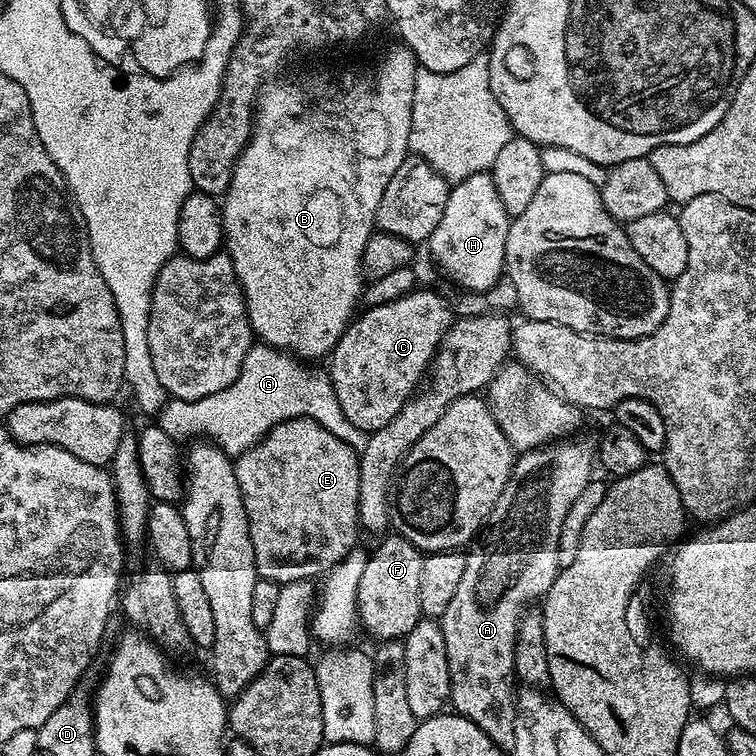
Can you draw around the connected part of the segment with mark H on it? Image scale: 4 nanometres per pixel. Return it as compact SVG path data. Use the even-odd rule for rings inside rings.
M491 171L470 174L470 178L455 181L449 187L446 210L442 210L442 218L438 221L438 226L434 226L434 230L428 235L426 247L432 255L433 262L454 283L461 284L464 292L485 292L490 290L490 286L499 282L501 276L505 275L504 259L506 258L506 234L509 223L508 211L502 206L502 200L498 198Z

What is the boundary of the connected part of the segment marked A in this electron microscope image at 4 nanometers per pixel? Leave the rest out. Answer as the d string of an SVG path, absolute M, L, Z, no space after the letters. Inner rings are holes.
M565 438L559 442L553 442L544 445L543 448L530 448L527 452L515 457L512 473L506 482L506 486L502 490L502 494L498 494L498 502L494 502L494 510L490 510L487 520L484 522L483 528L476 533L474 543L466 552L466 570L462 574L462 583L458 586L458 591L454 593L454 599L450 602L450 606L446 606L446 614L439 617L438 623L442 630L442 638L446 638L446 658L450 666L450 704L455 715L470 718L470 722L474 722L474 726L478 726L478 730L482 730L482 734L486 734L486 738L490 738L498 745L499 748L510 750L514 746L514 722L516 721L516 698L517 693L512 692L512 680L514 684L514 646L516 645L516 635L518 634L518 626L524 613L529 611L531 600L536 602L543 601L544 595L550 590L550 586L554 582L554 578L560 573L558 566L558 534L562 534L562 522L566 518L566 513L570 511L570 505L573 504L574 498L578 498L578 494L582 494L582 489L588 485L589 480L593 479L592 464L594 468L594 452L591 447L588 448L582 441L577 438Z

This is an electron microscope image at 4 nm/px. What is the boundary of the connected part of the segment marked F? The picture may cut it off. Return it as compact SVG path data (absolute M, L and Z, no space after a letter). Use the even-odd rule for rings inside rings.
M395 534L385 535L380 542L376 549L371 549L366 566L362 570L362 579L358 582L358 624L363 631L365 628L373 636L373 641L403 641L422 618L418 589L425 553L406 538Z

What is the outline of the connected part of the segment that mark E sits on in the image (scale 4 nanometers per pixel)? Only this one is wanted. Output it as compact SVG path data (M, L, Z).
M290 418L271 428L253 448L235 457L234 463L238 490L242 490L242 502L246 506L259 579L272 580L281 585L295 580L320 578L329 568L346 559L352 548L357 547L360 457L357 449L330 434L326 426L310 418Z

